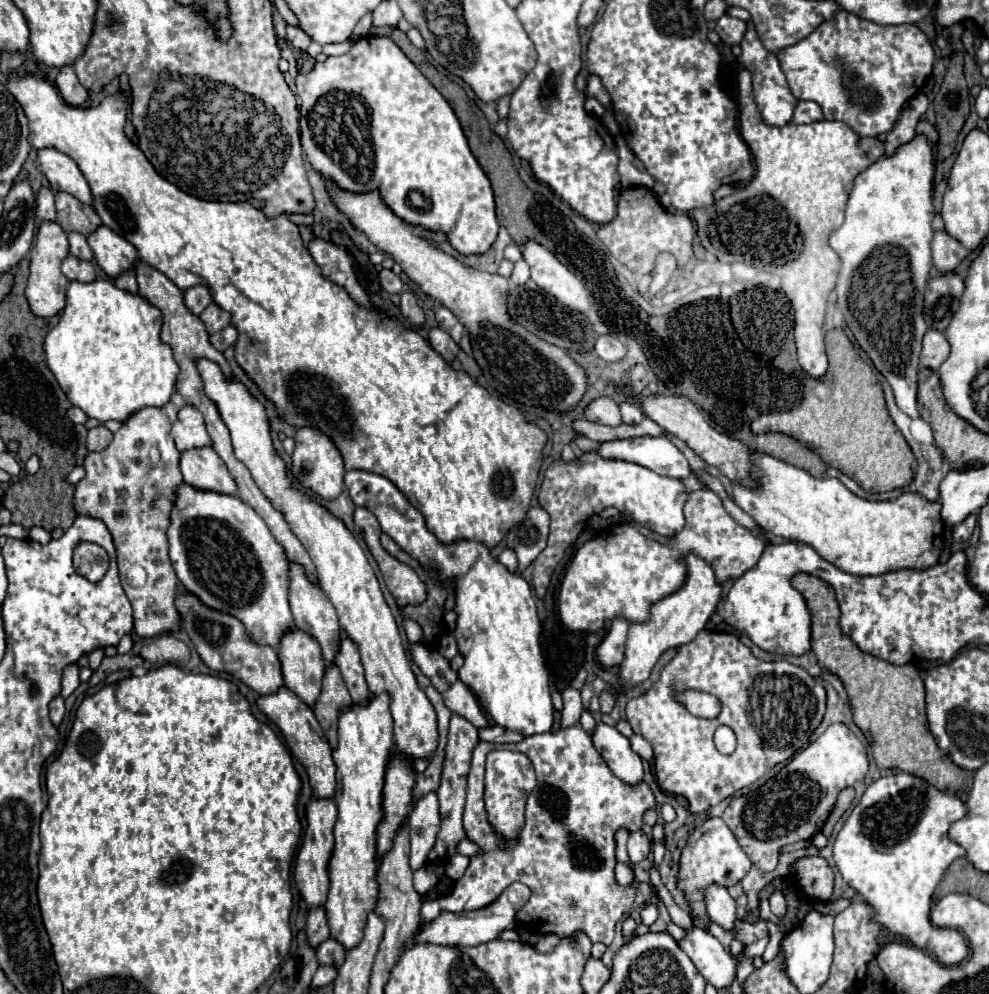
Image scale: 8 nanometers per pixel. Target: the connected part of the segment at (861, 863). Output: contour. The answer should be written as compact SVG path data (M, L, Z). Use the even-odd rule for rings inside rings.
M894 773L888 777L880 777L866 789L860 803L854 807L850 819L844 823L834 841L836 867L842 879L862 897L864 903L872 907L872 919L880 923L888 933L900 937L908 945L934 955L936 961L948 967L962 963L968 957L970 949L958 929L938 929L932 925L930 905L932 893L940 883L942 873L954 859L964 857L964 849L960 849L960 845L956 845L954 841L948 841L948 829L954 821L966 817L966 811L966 805L958 797L928 785L924 779L908 773Z

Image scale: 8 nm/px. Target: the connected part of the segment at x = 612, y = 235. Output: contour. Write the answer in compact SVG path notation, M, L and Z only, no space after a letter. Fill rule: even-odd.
M644 187L628 189L620 195L618 215L608 225L598 229L598 239L610 249L610 253L636 273L652 273L658 253L676 253L678 267L684 267L692 257L692 239L696 229L688 215L670 215L656 199L656 195Z

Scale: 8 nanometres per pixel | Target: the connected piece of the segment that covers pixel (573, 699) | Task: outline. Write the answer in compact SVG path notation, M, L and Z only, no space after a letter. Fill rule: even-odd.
M568 687L562 691L562 699L564 699L564 709L562 709L562 727L568 725L576 725L580 721L582 715L582 699L580 699L580 691L574 687Z

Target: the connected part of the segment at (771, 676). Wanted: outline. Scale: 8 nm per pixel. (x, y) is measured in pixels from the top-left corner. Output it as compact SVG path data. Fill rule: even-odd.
M704 629L694 641L678 647L676 657L662 669L660 681L650 691L628 701L626 719L634 733L642 735L652 745L660 787L672 795L684 795L690 803L690 811L702 813L732 793L752 785L774 765L788 761L794 753L804 749L810 735L820 725L824 711L826 693L804 669L788 661L760 661L738 641L736 635L710 633ZM760 681L768 685L758 687ZM672 689L698 689L710 693L720 701L722 711L716 719L694 717L674 701ZM768 689L770 693L786 693L786 699L780 699L780 713L774 711L772 717L762 713L764 705L758 709L758 703ZM720 725L726 725L736 733L738 747L732 755L722 755L712 745L714 731Z

